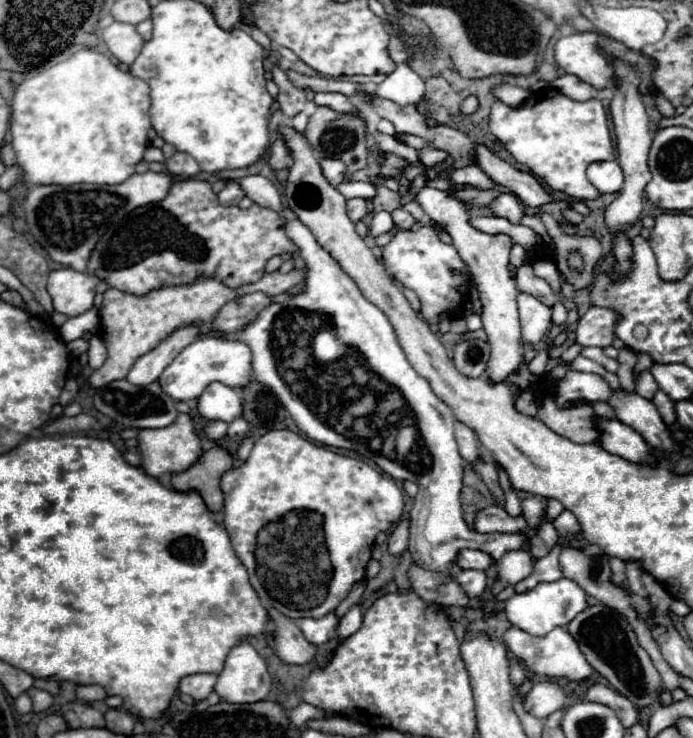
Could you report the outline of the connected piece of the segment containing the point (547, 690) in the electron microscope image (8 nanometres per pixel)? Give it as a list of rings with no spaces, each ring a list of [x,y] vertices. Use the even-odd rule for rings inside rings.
[[[541,681],[535,683],[533,689],[527,695],[527,711],[539,719],[549,717],[551,713],[563,709],[565,701],[567,701],[567,691],[553,683],[553,681]]]

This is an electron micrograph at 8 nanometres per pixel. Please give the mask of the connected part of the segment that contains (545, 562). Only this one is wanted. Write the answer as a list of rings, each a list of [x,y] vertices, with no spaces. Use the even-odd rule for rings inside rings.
[[[553,547],[545,557],[537,559],[535,561],[535,569],[533,569],[533,575],[527,577],[533,585],[533,581],[555,581],[555,579],[561,579],[561,571],[559,571],[559,553],[561,553],[561,547]]]

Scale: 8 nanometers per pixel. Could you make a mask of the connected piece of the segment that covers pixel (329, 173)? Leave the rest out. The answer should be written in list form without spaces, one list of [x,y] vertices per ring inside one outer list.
[[[321,159],[321,169],[331,185],[339,185],[345,177],[345,163],[339,159]]]

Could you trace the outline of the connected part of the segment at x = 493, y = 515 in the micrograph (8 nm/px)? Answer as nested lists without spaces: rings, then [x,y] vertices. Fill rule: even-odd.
[[[491,505],[475,513],[473,527],[479,533],[511,533],[511,531],[525,529],[527,523],[523,523],[523,517],[517,517],[517,519],[509,517],[503,507]]]

